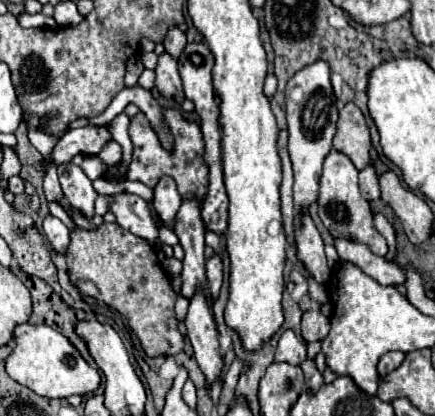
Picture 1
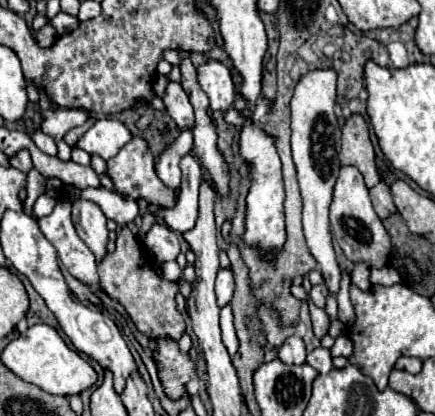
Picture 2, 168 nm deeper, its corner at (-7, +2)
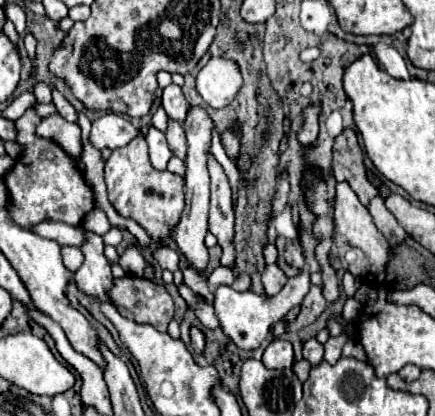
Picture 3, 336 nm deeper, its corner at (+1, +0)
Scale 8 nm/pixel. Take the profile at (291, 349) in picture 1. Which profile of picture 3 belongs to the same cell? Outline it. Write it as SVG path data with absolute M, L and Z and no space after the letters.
M274 339L264 355L262 355L262 363L268 369L290 369L294 363L294 353L292 353L292 343L284 341L284 339Z

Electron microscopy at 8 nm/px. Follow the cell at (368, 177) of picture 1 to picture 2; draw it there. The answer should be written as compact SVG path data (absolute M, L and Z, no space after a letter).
M380 181L376 187L370 189L370 199L372 199L374 211L378 213L380 219L386 219L390 213L396 211L392 195L390 195L390 187L384 181Z

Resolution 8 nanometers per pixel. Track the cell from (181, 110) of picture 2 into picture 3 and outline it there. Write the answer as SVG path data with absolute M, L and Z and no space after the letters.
M168 119L168 129L164 131L166 133L166 139L168 139L168 145L172 147L172 153L180 159L184 159L186 155L186 135L184 135L184 127L182 123L174 121L174 119Z

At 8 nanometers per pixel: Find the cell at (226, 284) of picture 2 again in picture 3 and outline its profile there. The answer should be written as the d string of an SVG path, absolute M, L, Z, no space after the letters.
M302 271L300 275L288 279L284 289L274 297L260 297L252 291L238 293L228 285L220 285L220 287L214 289L214 303L212 305L214 305L214 313L216 313L224 333L232 339L232 343L236 343L240 349L256 349L256 347L260 347L260 343L270 333L270 327L276 321L280 321L292 307L302 303L308 289L310 289L308 271Z

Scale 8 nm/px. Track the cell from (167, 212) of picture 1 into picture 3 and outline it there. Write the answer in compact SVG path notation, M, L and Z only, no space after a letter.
M150 127L148 129L148 135L146 135L146 141L148 141L148 149L150 149L150 161L152 161L152 167L158 169L158 171L166 171L166 165L172 157L172 151L164 139L164 133Z

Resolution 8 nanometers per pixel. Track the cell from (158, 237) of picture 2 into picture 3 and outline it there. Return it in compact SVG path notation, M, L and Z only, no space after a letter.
M164 245L156 247L154 259L158 261L158 265L162 269L170 269L170 271L176 271L178 269L178 253L174 249L170 249L170 247L164 247Z

